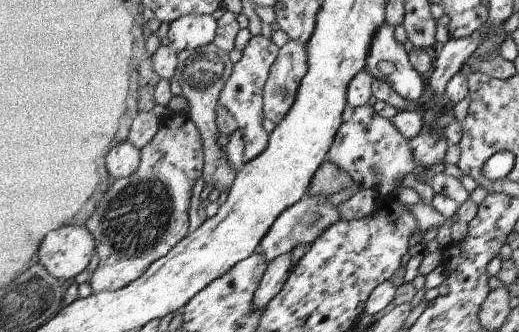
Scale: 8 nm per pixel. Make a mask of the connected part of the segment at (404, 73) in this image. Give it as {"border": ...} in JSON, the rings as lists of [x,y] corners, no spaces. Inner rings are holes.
{"border":[[[387,23],[375,33],[374,43],[371,47],[371,53],[367,59],[367,68],[368,73],[371,73],[374,78],[378,78],[384,83],[392,86],[392,89],[396,94],[400,95],[403,101],[406,101],[408,105],[413,104],[413,109],[415,104],[420,101],[422,97],[422,91],[424,91],[424,83],[422,82],[421,74],[415,69],[415,66],[411,64],[410,54],[406,52],[404,45],[396,41],[393,26],[388,25]],[[380,63],[390,63],[386,67],[386,73],[380,71]]]}

